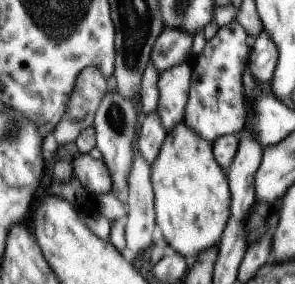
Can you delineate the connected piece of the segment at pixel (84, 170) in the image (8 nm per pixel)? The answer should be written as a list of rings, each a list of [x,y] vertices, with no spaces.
[[[81,154],[71,165],[73,176],[91,196],[112,191],[112,179],[105,161],[93,159],[88,154]]]

